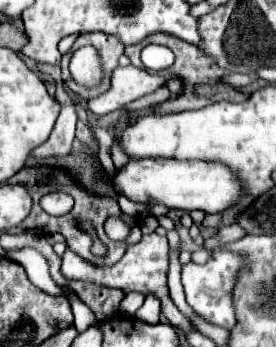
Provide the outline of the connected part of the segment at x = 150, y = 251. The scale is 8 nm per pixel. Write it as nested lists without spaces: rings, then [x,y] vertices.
[[[151,233],[151,235],[143,235],[143,239],[139,243],[135,243],[133,247],[127,247],[125,255],[113,265],[113,267],[93,267],[93,263],[85,263],[85,259],[81,259],[79,255],[73,255],[73,251],[65,251],[63,255],[63,265],[61,265],[61,273],[67,279],[81,279],[81,281],[91,281],[97,285],[105,285],[105,287],[113,287],[113,289],[121,289],[123,293],[131,293],[131,291],[139,291],[143,295],[157,295],[161,299],[161,313],[169,319],[169,323],[181,331],[193,329],[191,321],[179,313],[179,309],[173,305],[171,297],[169,297],[169,289],[167,289],[167,265],[169,265],[169,249],[165,247],[165,237]]]

